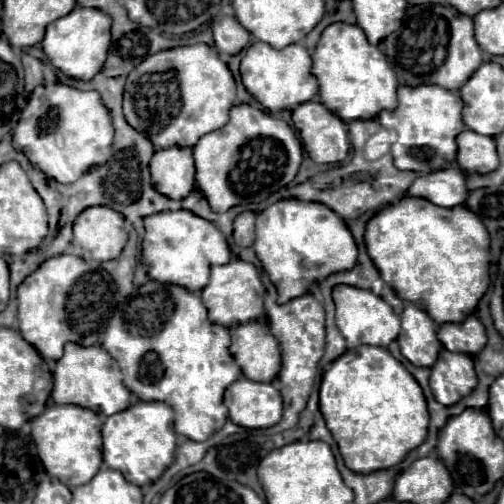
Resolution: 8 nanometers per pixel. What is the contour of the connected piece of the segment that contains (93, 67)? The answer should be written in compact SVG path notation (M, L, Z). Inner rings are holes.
M75 7L69 15L47 25L47 33L45 33L45 39L41 41L41 47L43 47L45 55L49 57L51 65L55 65L67 77L89 81L105 65L107 51L111 45L109 29L111 29L111 17L107 13L103 13L99 9Z

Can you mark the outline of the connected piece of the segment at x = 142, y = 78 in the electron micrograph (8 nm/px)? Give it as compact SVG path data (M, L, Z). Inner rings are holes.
M195 43L187 47L175 47L159 51L145 61L141 61L127 77L125 95L123 95L123 113L127 123L145 135L155 149L165 147L193 147L203 135L217 131L229 119L229 109L235 103L235 79L229 67L219 59L217 51L205 43Z

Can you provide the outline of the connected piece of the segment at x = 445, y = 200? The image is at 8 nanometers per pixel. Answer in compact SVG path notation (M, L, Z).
M457 167L417 177L409 189L409 195L423 197L439 207L457 207L467 201L465 175Z

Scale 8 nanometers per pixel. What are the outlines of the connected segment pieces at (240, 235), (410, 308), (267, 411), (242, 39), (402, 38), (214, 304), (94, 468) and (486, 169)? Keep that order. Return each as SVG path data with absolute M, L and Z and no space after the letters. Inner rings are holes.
M243 211L235 217L233 239L239 247L253 245L255 241L255 213L253 211Z
M407 303L401 315L401 333L397 341L401 353L417 367L431 367L441 351L437 323L415 303Z
M239 379L227 387L223 403L229 409L229 419L247 429L273 427L283 415L283 399L271 383Z
M219 15L213 19L211 27L215 35L215 47L219 53L235 55L251 41L251 33L235 17Z
M451 5L409 7L401 31L383 39L383 51L401 83L411 87L441 85L443 89L457 91L483 63L483 53L473 33L473 19L461 15Z
M231 259L227 265L211 267L211 279L207 287L201 291L201 299L209 311L211 323L219 323L223 327L233 327L239 323L259 319L265 313L263 295L265 295L265 289L261 285L257 267L241 259Z
M51 405L39 417L35 417L31 421L31 437L37 445L37 455L43 461L47 473L57 477L67 487L89 483L103 463L101 425L103 419L97 413L71 405Z
M465 129L459 139L457 161L465 173L491 173L499 167L495 139Z

